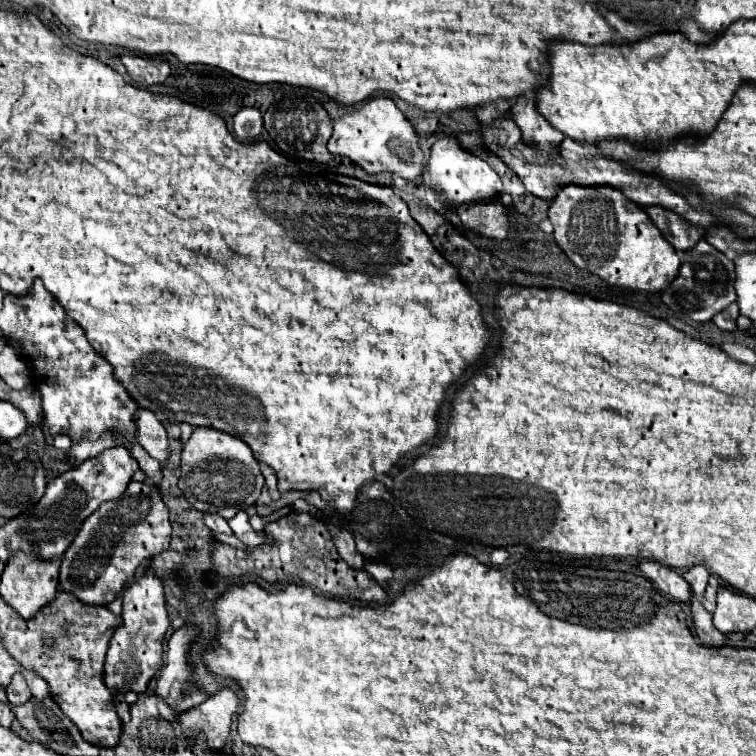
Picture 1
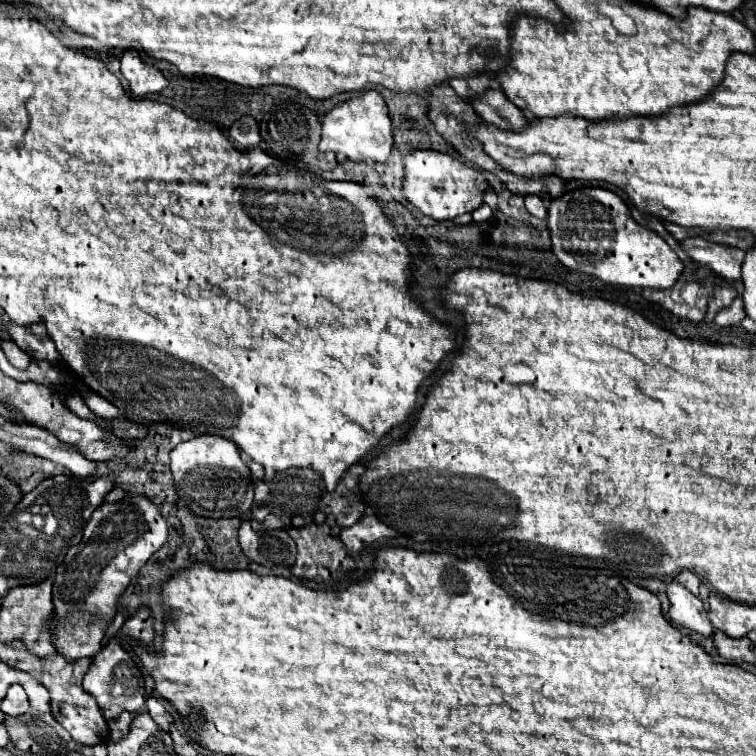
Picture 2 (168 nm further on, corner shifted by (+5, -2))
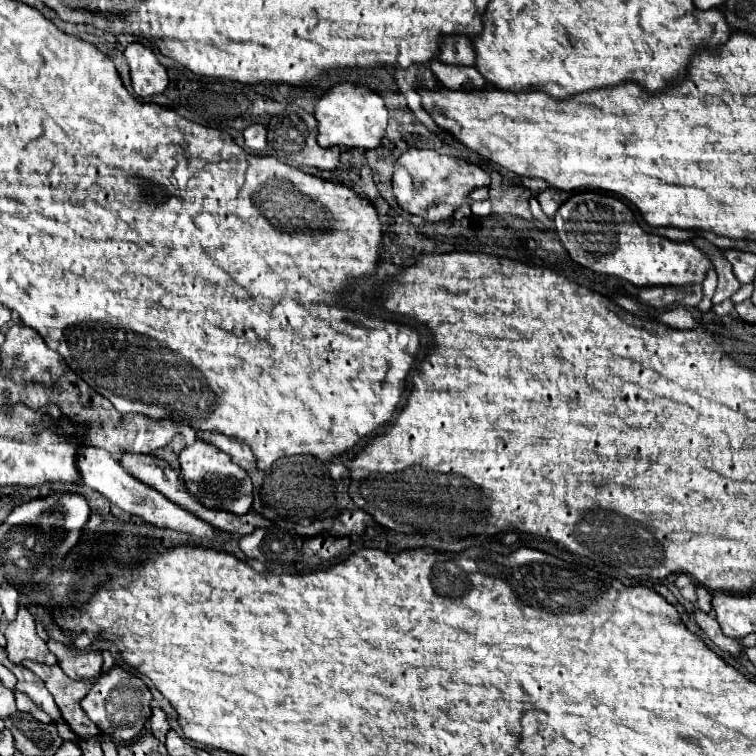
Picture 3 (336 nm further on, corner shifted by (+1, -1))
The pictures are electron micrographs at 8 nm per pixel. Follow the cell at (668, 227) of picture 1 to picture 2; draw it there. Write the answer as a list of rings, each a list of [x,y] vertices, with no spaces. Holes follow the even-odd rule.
[[[699,236],[685,238],[679,242],[679,246],[699,266],[709,266],[711,270],[715,270],[717,274],[721,274],[729,280],[741,280],[741,262],[745,256],[745,252],[741,248],[709,242]]]

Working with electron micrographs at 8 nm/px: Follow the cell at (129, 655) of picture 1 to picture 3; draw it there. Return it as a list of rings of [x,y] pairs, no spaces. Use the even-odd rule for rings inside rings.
[[[113,667],[107,673],[101,673],[101,677],[93,683],[89,695],[81,701],[83,711],[87,717],[101,729],[103,735],[111,737],[113,741],[121,745],[129,745],[131,741],[139,739],[145,731],[145,725],[151,717],[151,693],[143,681],[139,681],[135,675],[123,671],[121,667]]]

